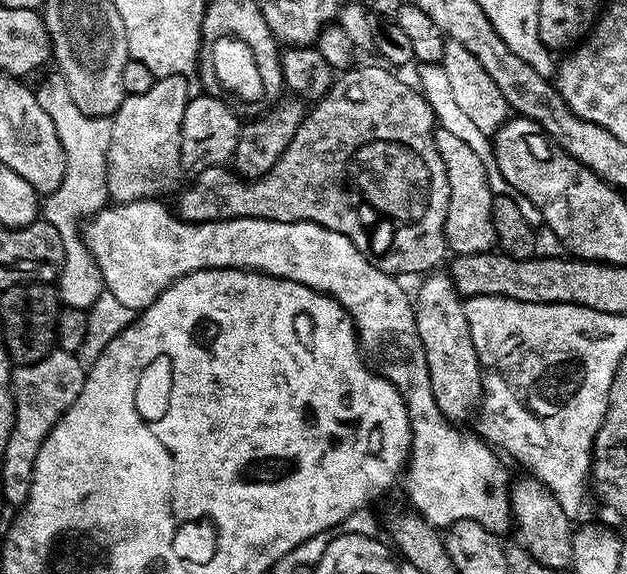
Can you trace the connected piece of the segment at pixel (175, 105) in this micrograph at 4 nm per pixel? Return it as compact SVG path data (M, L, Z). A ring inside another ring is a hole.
M161 76L146 94L125 95L122 106L110 117L113 129L105 174L109 201L129 204L135 200L160 198L167 188L175 186L176 175L182 172L180 131L190 99L188 84L182 76Z

